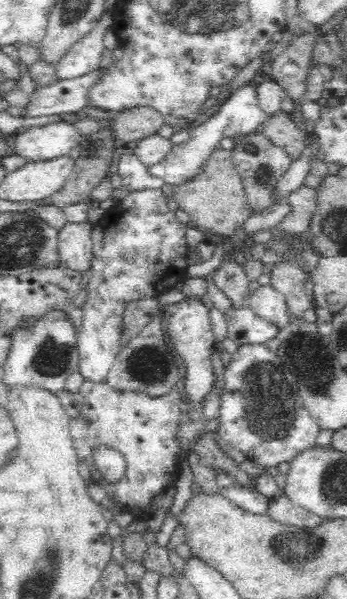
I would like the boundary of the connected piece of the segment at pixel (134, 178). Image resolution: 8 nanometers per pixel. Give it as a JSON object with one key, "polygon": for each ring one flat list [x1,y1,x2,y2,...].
{"polygon":[[117,143,113,152,116,153,114,162,118,164,119,174,123,179,122,184,127,187,129,192,161,188,165,183,160,178,146,172,144,163,132,148,126,148,122,143]]}

